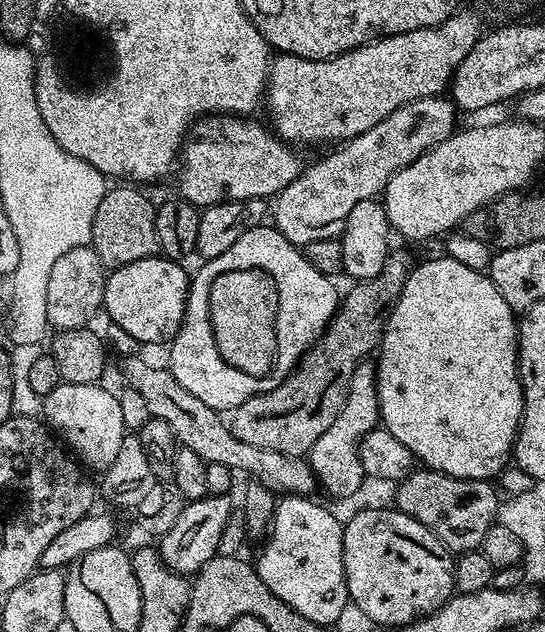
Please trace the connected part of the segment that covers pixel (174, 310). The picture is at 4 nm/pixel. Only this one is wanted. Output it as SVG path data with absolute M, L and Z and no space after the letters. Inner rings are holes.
M157 254L111 269L104 282L103 311L108 311L117 329L137 339L141 346L171 341L182 326L188 301L190 272L184 267L183 263Z

